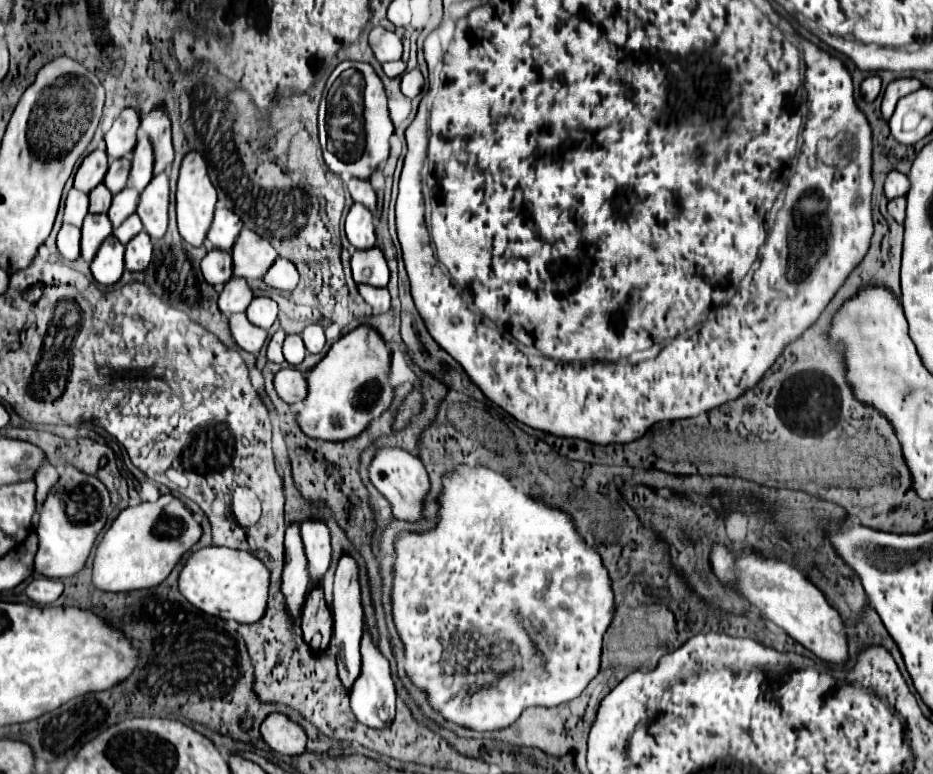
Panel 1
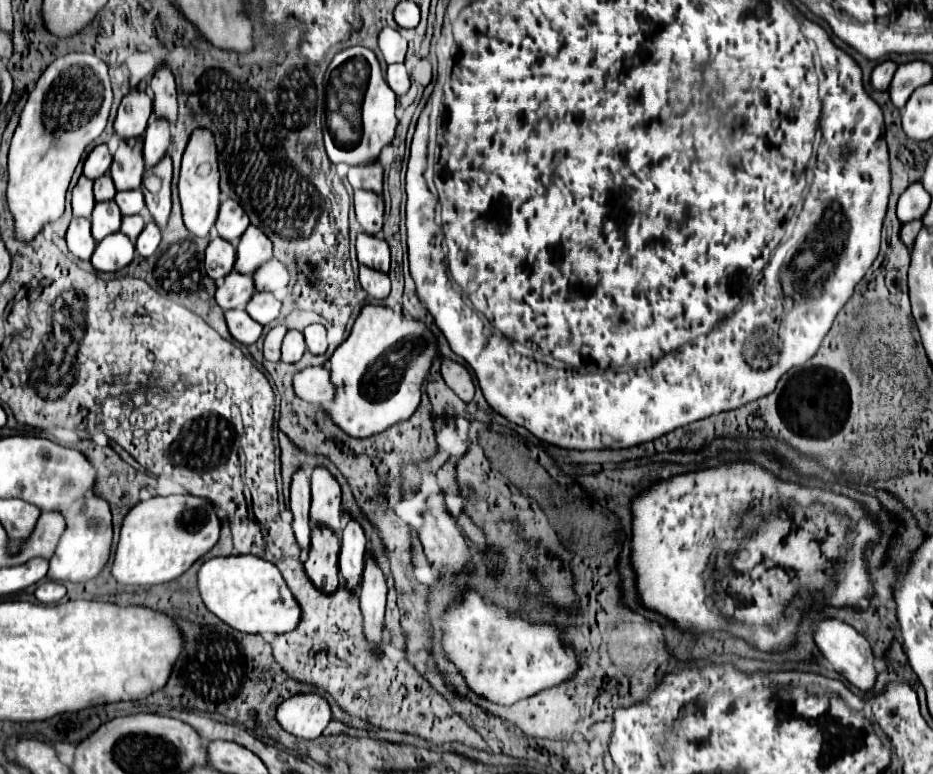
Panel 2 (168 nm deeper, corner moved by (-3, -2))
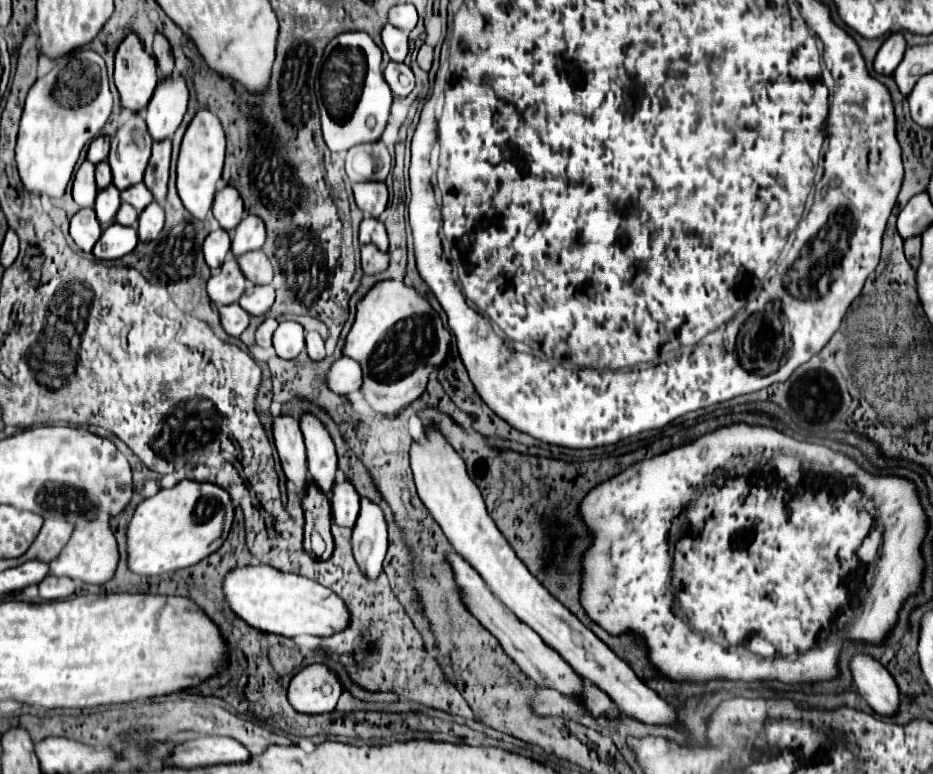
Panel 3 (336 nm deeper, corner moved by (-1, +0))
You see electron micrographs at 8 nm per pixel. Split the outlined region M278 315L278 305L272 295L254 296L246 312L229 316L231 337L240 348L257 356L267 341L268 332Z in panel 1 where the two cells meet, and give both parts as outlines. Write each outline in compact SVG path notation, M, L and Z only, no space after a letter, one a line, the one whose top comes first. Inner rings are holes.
M272 295L254 296L245 313L250 323L261 329L268 330L273 327L272 324L276 321L278 305Z
M245 312L233 313L229 316L231 337L240 348L247 353L257 356L267 341L268 332L250 323Z

